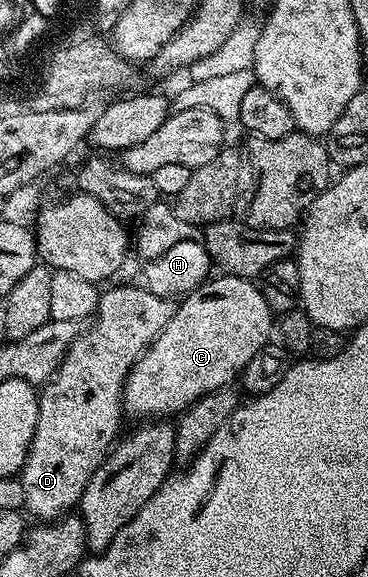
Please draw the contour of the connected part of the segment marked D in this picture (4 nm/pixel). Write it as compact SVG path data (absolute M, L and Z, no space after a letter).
M145 285L139 287L114 287L111 291L103 290L98 296L98 310L96 318L89 324L90 328L83 330L76 337L76 341L72 341L72 345L67 349L66 356L62 358L62 364L56 369L56 373L51 377L49 383L41 388L38 396L38 404L40 405L40 417L36 421L36 429L32 437L32 445L28 449L28 457L24 461L20 472L20 480L24 487L25 510L35 515L38 521L57 521L73 512L75 508L82 502L82 494L88 485L88 481L92 477L92 473L96 473L96 469L100 469L100 465L106 460L110 454L116 440L119 438L120 430L118 426L124 420L124 408L122 405L122 386L126 384L128 373L132 369L132 365L136 365L136 361L150 348L150 343L164 329L164 325L168 325L168 321L174 315L175 304L169 298L157 296L152 293Z

